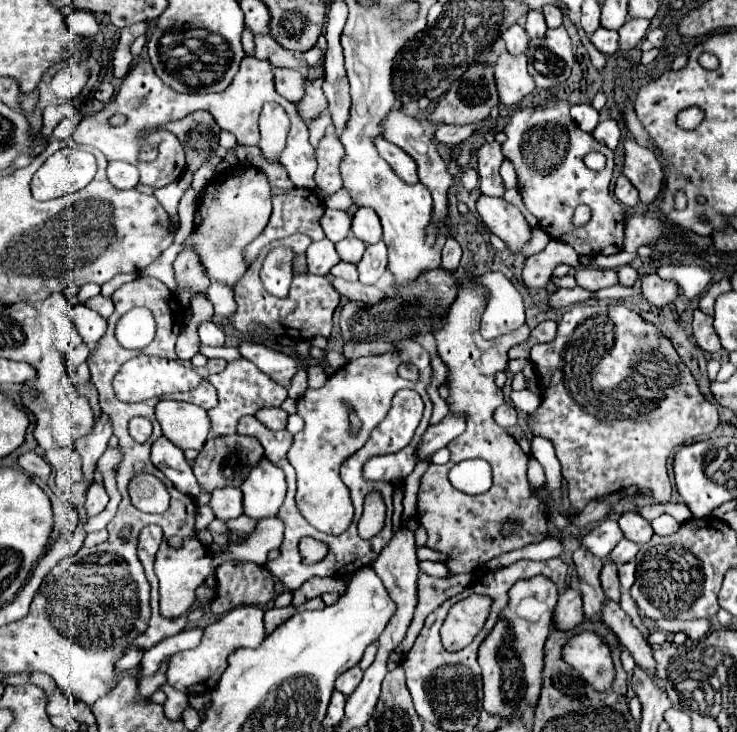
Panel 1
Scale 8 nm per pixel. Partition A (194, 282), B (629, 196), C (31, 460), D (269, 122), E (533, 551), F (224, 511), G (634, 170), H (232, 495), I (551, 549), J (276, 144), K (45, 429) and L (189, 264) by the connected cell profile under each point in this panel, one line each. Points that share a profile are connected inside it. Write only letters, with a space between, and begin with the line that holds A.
A L
B
C
D J
E I
F H
G
K

